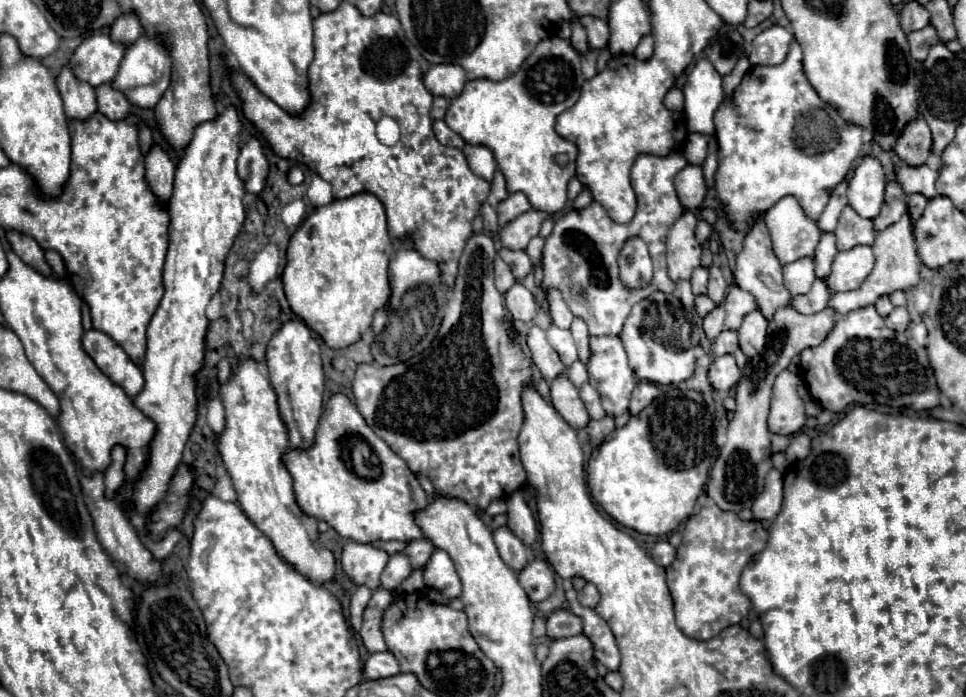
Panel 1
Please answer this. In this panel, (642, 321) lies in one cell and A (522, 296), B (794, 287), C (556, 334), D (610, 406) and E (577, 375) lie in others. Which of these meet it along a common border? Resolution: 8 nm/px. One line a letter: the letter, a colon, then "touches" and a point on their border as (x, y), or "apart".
A: apart
B: apart
C: apart
D: touches (627, 358)
E: apart

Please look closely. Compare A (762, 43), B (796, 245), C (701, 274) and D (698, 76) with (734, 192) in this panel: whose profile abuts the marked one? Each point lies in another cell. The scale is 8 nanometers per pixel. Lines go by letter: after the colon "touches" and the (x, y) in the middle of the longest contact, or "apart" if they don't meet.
A: touches (778, 63)
B: touches (799, 203)
C: apart
D: touches (714, 115)

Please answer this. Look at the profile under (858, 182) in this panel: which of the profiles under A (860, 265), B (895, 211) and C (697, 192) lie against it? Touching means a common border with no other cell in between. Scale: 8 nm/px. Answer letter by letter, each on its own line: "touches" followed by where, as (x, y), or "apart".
A: apart
B: touches (883, 200)
C: apart

